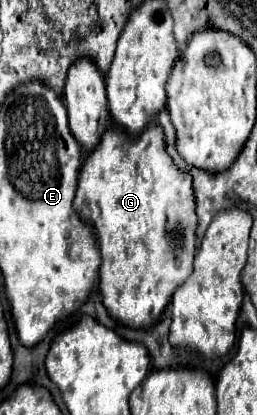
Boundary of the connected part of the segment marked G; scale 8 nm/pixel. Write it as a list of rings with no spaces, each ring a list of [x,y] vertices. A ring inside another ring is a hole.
[[[149,125],[141,137],[129,137],[121,127],[107,129],[99,145],[83,161],[73,205],[81,219],[91,223],[97,231],[97,245],[101,251],[99,291],[109,315],[129,327],[149,327],[157,323],[173,291],[193,271],[193,257],[197,251],[193,179],[189,173],[175,169],[167,153],[163,129],[159,125]]]

